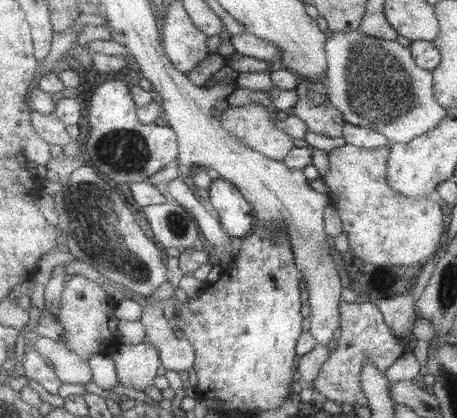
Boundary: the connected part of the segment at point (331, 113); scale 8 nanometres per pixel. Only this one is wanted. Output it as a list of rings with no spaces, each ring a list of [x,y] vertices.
[[[302,78],[296,90],[298,103],[292,113],[308,124],[308,131],[328,138],[342,138],[347,121],[330,101],[327,84]]]

